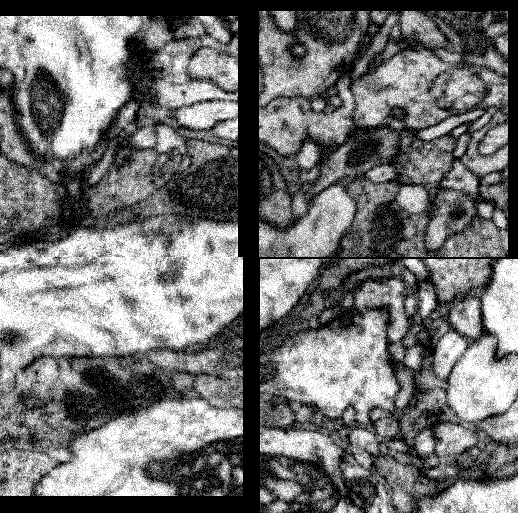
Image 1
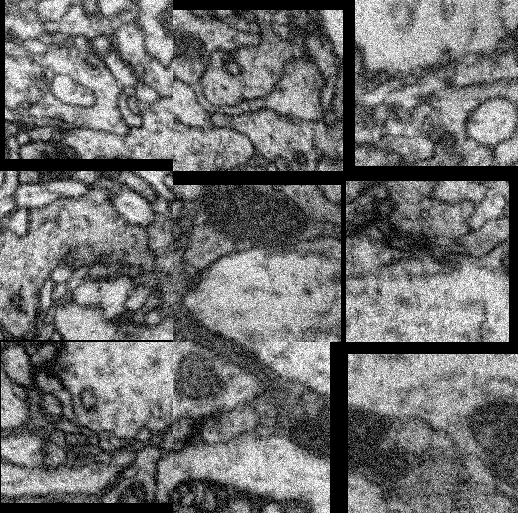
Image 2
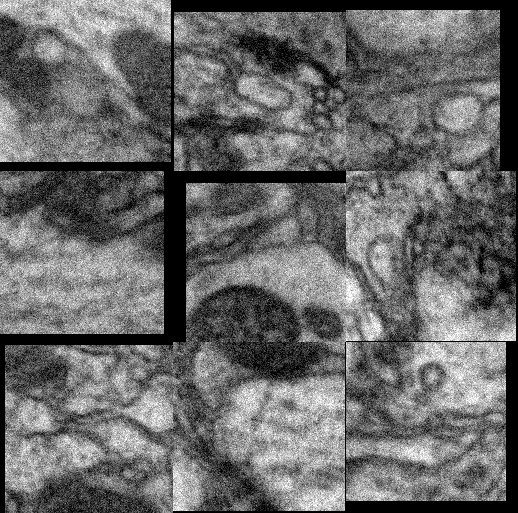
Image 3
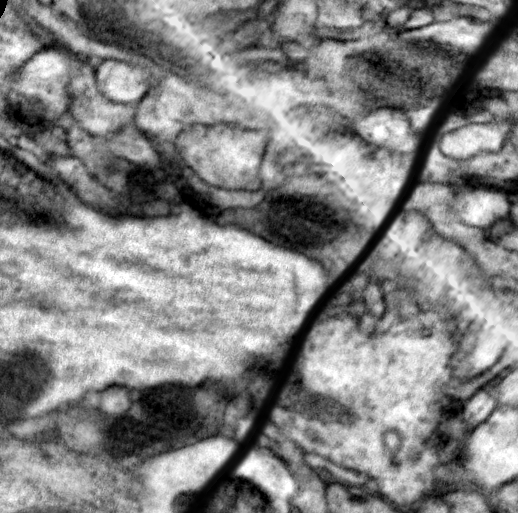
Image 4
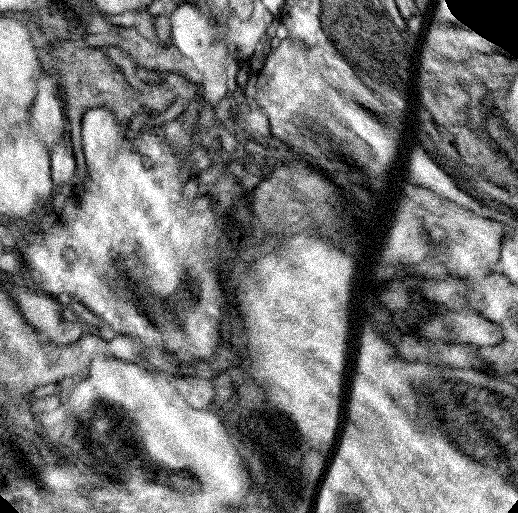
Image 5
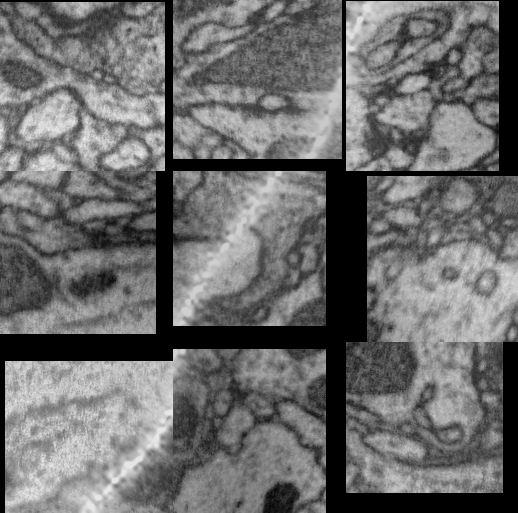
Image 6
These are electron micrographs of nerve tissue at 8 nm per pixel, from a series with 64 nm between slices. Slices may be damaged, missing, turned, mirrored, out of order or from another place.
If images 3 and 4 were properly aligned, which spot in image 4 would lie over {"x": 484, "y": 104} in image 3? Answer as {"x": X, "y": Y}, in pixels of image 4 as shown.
{"x": 94, "y": 66}

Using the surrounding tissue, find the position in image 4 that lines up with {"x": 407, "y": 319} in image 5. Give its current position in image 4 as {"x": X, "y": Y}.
{"x": 143, "y": 192}

